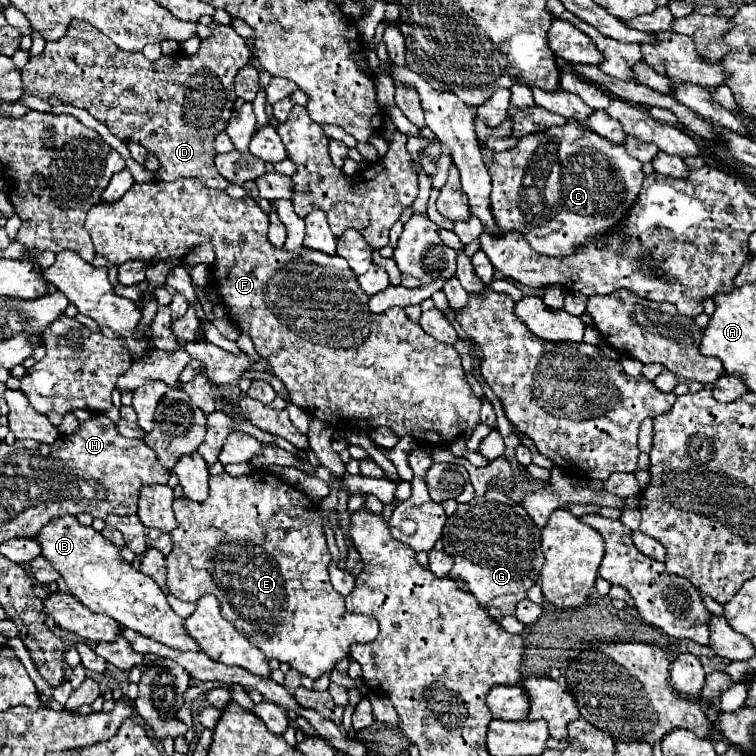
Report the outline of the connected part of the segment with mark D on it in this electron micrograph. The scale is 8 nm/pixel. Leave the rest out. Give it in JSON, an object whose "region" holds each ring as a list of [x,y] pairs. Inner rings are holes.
{"region":[[[78,19],[70,22],[67,33],[53,43],[45,45],[45,51],[31,57],[23,67],[23,89],[27,95],[37,95],[51,105],[71,103],[89,111],[97,121],[105,123],[111,133],[121,141],[135,141],[151,151],[159,159],[157,177],[163,181],[175,181],[179,177],[195,177],[207,187],[227,189],[227,181],[215,171],[213,159],[217,155],[213,141],[227,127],[227,119],[235,109],[233,79],[237,71],[249,61],[249,47],[245,39],[239,37],[231,27],[213,27],[211,37],[201,41],[195,55],[175,53],[171,57],[161,57],[149,61],[143,53],[127,53],[115,47],[107,35],[89,23]]]}

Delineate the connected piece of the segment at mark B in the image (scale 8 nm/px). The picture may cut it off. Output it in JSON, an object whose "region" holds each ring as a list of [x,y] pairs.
{"region":[[[65,515],[47,523],[47,527],[41,527],[35,541],[41,545],[41,555],[65,579],[71,595],[75,595],[85,607],[95,613],[107,613],[127,629],[151,637],[167,647],[199,651],[195,639],[183,631],[183,619],[169,607],[165,593],[157,583],[149,575],[133,569],[131,563],[123,561],[119,547],[107,541],[93,527],[81,525],[73,515]]]}

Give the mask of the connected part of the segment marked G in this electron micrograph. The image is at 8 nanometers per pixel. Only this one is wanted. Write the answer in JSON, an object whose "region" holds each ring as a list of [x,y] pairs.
{"region":[[[489,487],[483,497],[457,505],[457,511],[447,517],[443,527],[445,553],[453,557],[451,577],[467,583],[469,591],[497,621],[513,615],[527,591],[537,583],[543,565],[541,529],[533,523],[527,511],[509,499],[503,491]]]}

